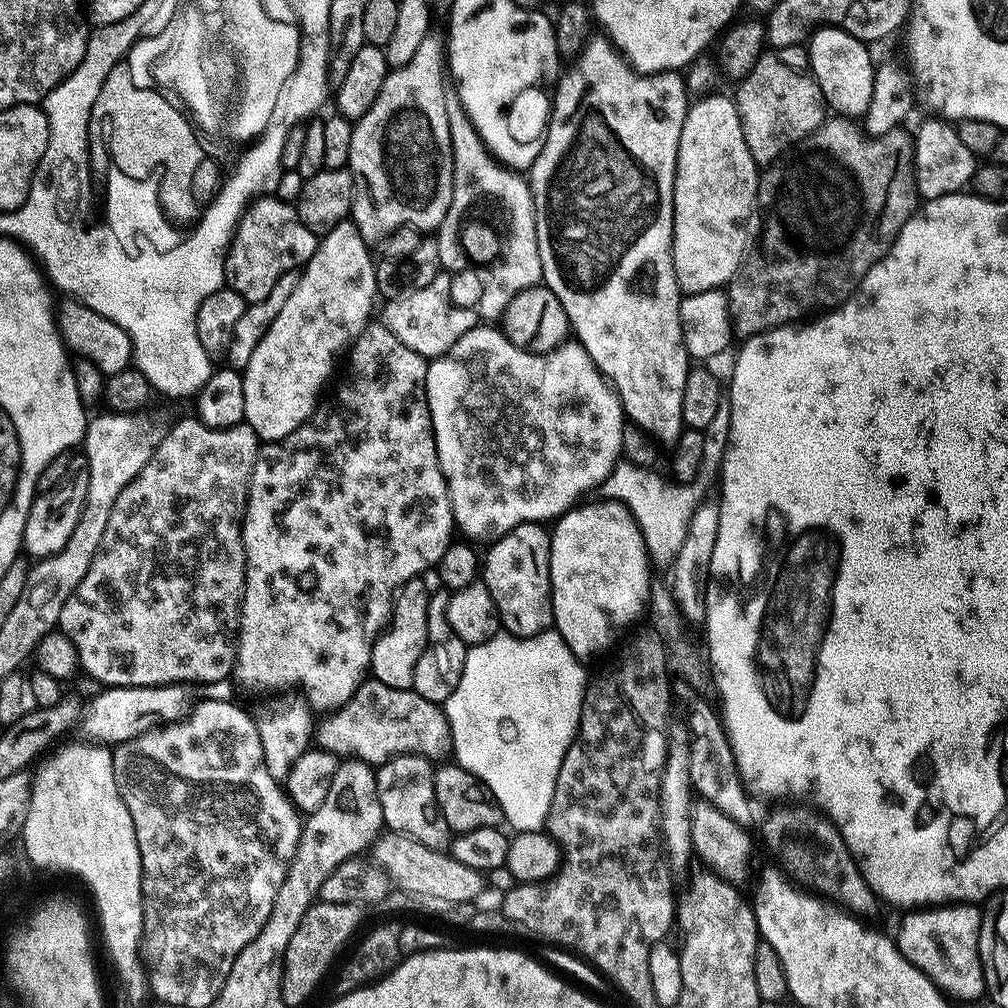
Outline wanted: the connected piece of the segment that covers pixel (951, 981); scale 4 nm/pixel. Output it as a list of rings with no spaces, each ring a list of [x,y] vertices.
[[[975,903],[945,904],[929,906],[923,910],[912,910],[894,932],[897,948],[922,974],[931,978],[932,983],[949,997],[958,996],[962,1000],[976,1000],[985,995],[984,967],[980,961],[980,922],[982,912]]]

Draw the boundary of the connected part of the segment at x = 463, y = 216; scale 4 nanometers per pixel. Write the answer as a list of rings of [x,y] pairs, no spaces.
[[[445,91],[444,102],[456,184],[452,188],[452,205],[444,219],[444,229],[438,236],[440,262],[445,269],[458,267],[460,260],[469,260],[481,268],[481,278],[488,280],[480,292],[480,316],[484,319],[481,321],[496,322],[519,292],[537,287],[544,279],[538,258],[532,191],[519,171],[505,168],[488,151],[455,91]]]

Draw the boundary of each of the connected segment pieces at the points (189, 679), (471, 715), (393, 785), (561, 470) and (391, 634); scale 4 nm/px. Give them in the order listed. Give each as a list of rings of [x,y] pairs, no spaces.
[[[189,418],[180,420],[173,428],[165,431],[164,438],[156,447],[146,466],[118,494],[114,510],[110,510],[110,520],[106,522],[106,532],[102,534],[100,548],[86,570],[86,578],[76,588],[75,599],[84,603],[88,613],[84,624],[65,623],[62,632],[76,651],[79,667],[100,686],[114,688],[157,688],[163,684],[216,684],[233,675],[236,667],[236,637],[240,626],[240,599],[244,597],[244,543],[240,525],[244,523],[244,511],[248,505],[248,483],[252,468],[258,455],[258,439],[254,430],[246,423],[235,424],[229,428],[211,428],[202,421]]]
[[[554,630],[543,632],[538,636],[509,636],[498,634],[481,644],[469,647],[466,654],[466,662],[462,670],[462,678],[458,678],[458,686],[454,686],[454,694],[443,704],[444,717],[448,720],[448,730],[452,735],[451,755],[455,763],[465,768],[470,775],[475,776],[484,785],[489,796],[495,800],[500,807],[501,817],[512,827],[513,833],[538,832],[545,827],[550,802],[554,798],[558,770],[562,766],[562,758],[566,758],[566,750],[576,738],[576,731],[580,729],[580,707],[584,701],[584,690],[586,687],[585,665],[576,659],[576,655],[566,646],[564,639]]]
[[[394,756],[375,769],[376,793],[382,802],[385,825],[393,833],[422,842],[427,848],[443,849],[446,829],[434,798],[433,761],[425,756]]]
[[[469,327],[468,332],[462,334],[462,338],[458,338],[458,342],[454,342],[454,346],[446,355],[435,357],[429,363],[426,386],[424,387],[428,391],[432,437],[438,450],[440,469],[446,478],[452,518],[459,535],[461,532],[464,535],[461,537],[471,538],[473,541],[484,539],[484,541],[487,541],[489,538],[502,536],[504,533],[514,530],[514,526],[519,524],[555,522],[564,513],[577,507],[578,502],[587,497],[584,496],[587,492],[594,491],[596,487],[597,491],[611,477],[608,475],[611,474],[616,459],[619,461],[622,456],[620,447],[622,446],[622,434],[626,427],[624,407],[620,404],[619,396],[616,395],[615,389],[596,368],[596,363],[590,358],[590,354],[586,354],[586,350],[578,342],[571,342],[572,344],[561,343],[551,350],[532,352],[536,350],[515,348],[503,331],[500,331],[497,327],[480,327],[484,328]]]
[[[427,579],[408,580],[396,590],[392,602],[392,615],[384,625],[372,647],[371,679],[391,688],[411,688],[414,682],[414,666],[422,658],[422,650],[428,644],[426,614],[430,606],[430,587]]]

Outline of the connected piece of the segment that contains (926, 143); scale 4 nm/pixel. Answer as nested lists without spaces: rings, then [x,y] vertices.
[[[931,118],[920,124],[920,129],[914,132],[912,143],[912,170],[914,173],[916,191],[925,201],[937,200],[943,196],[949,196],[955,192],[964,192],[971,185],[972,176],[978,167],[978,157],[973,152],[966,150],[962,138],[958,138],[956,128],[943,118]]]

